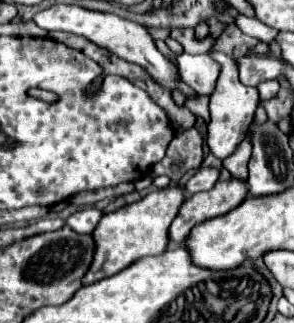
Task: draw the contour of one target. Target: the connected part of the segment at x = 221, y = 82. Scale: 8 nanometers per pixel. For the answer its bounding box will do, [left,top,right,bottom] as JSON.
[207,51,259,160]

